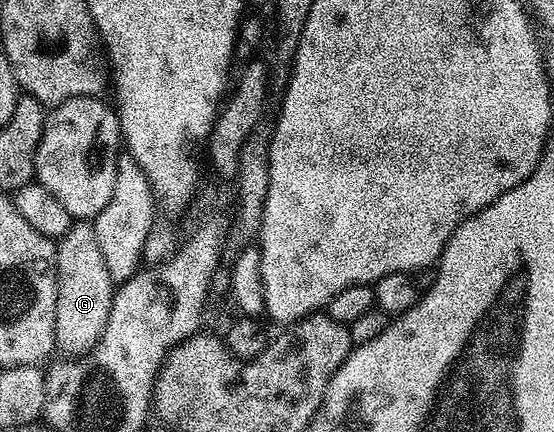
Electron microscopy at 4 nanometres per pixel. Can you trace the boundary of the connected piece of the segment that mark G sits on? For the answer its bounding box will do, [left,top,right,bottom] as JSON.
[54,220,115,356]

